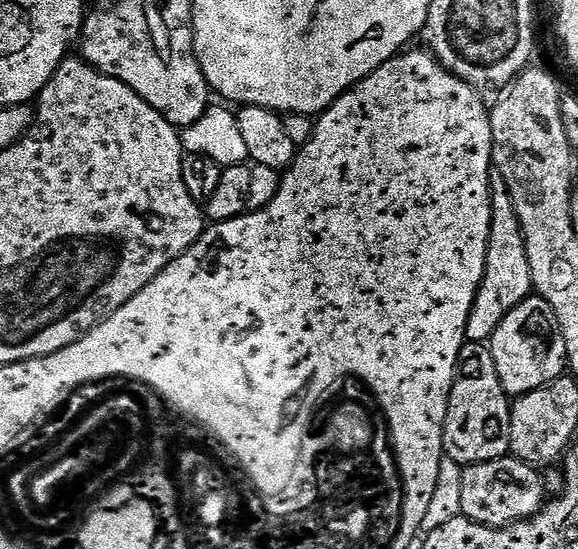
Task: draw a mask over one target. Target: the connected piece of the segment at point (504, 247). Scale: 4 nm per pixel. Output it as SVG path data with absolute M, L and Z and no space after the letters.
M490 174L489 191L491 192L491 225L485 272L470 316L467 317L465 330L465 338L470 343L488 344L495 329L499 329L499 321L503 321L503 317L507 317L507 313L511 313L515 305L519 305L534 294L531 265L527 265L523 231L519 225L519 217L515 213L515 205L511 201L509 190L501 175Z

